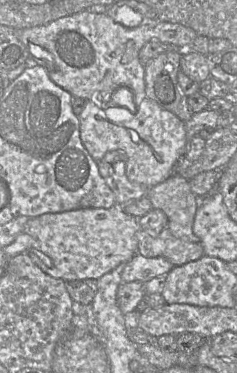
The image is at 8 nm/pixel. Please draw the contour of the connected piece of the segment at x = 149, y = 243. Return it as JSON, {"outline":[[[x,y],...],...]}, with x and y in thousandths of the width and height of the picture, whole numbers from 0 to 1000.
{"outline":[[[591,611],[574,635],[586,681],[620,692],[692,689],[734,713],[835,697],[861,684],[861,665],[844,649],[747,638],[709,611],[675,622]]]}

